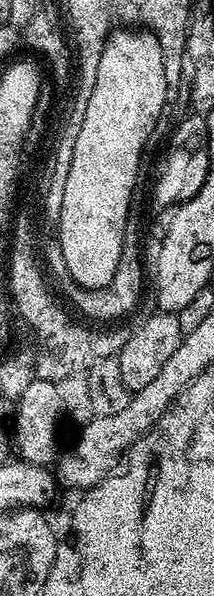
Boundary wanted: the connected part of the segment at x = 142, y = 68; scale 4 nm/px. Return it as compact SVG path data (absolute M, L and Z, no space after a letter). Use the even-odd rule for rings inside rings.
M150 31L112 32L103 43L97 63L97 83L85 110L81 131L77 131L77 143L73 163L69 163L69 179L65 187L65 199L61 199L59 224L59 253L63 256L66 276L74 275L86 285L103 285L106 278L115 277L121 236L121 215L127 213L129 183L141 176L139 164L143 155L139 148L147 145L147 129L155 125L155 116L164 115L161 105L162 55L161 46Z

